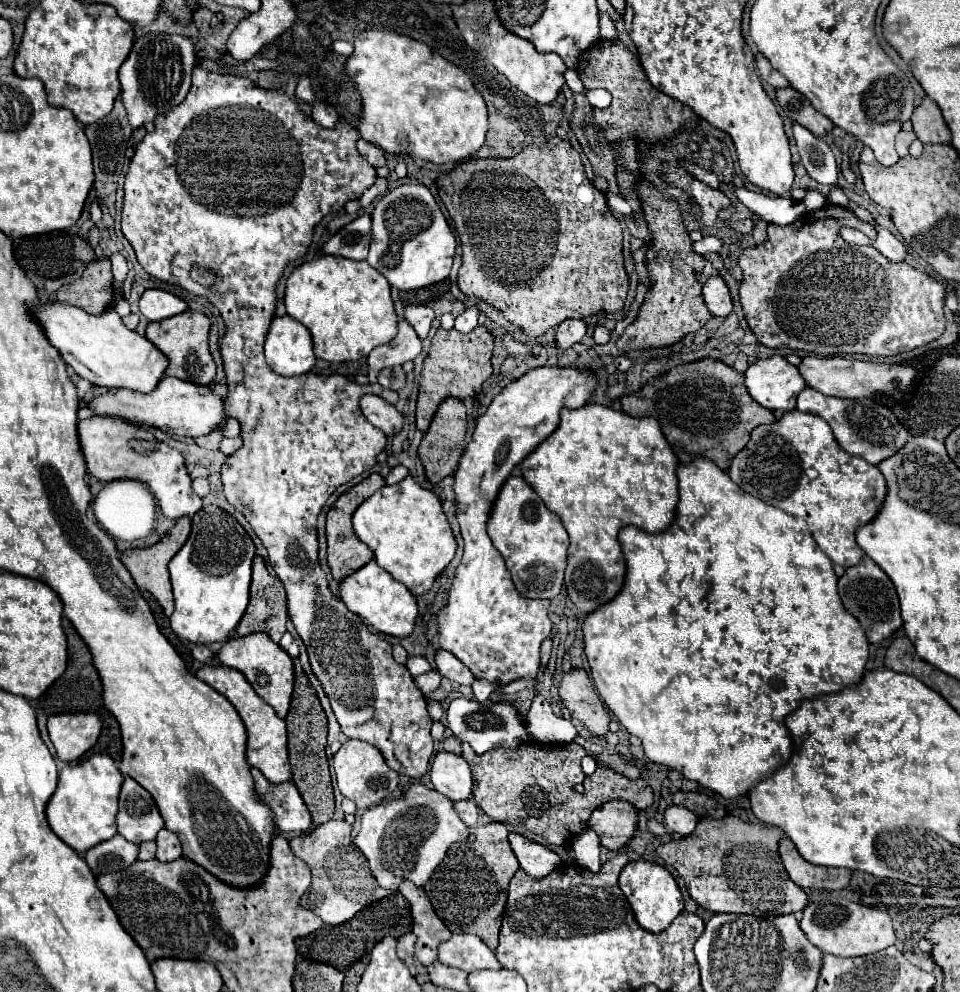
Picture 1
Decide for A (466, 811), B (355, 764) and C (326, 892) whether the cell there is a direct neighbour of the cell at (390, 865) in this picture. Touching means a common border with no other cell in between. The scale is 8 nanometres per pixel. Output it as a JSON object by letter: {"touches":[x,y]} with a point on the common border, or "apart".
{"A":{"touches":[458,816]},"B":{"touches":[376,804]},"C":{"touches":[369,865]}}

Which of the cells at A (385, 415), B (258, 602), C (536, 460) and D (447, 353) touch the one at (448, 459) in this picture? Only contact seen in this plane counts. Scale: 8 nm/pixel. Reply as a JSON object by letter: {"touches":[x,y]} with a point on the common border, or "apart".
{"A":"apart","B":"apart","C":"apart","D":{"touches":[437,409]}}

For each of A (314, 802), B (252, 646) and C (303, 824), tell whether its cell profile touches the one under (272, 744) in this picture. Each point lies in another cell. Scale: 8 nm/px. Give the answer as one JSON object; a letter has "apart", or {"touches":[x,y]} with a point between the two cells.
{"A":{"touches":[287,749]},"B":{"touches":[252,688]},"C":{"touches":[268,779]}}

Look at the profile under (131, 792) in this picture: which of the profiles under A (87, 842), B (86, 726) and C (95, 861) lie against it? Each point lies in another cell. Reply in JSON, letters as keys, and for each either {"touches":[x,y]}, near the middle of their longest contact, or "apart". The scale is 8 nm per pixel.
{"A":{"touches":[117,805]},"B":"apart","C":{"touches":[128,839]}}

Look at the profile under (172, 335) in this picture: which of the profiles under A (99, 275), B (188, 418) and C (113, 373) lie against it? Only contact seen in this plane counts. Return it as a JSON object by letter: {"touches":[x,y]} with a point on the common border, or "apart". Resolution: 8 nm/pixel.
{"A":"apart","B":{"touches":[187,381]},"C":{"touches":[160,351]}}

